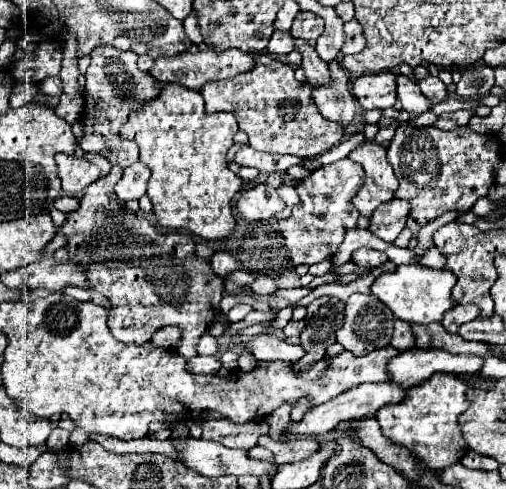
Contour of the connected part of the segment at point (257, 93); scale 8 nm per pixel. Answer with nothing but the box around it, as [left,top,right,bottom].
[201,54,345,158]

